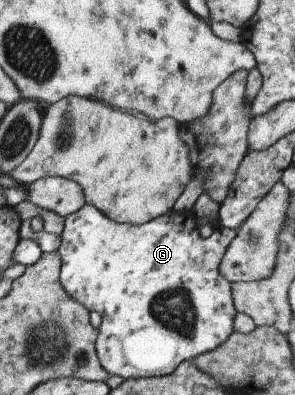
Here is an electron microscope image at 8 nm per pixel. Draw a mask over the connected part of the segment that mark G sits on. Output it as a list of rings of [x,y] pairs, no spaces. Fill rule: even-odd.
[[[85,203],[77,212],[65,217],[64,229],[60,234],[61,245],[57,248],[61,259],[60,283],[73,300],[82,304],[89,312],[101,314],[102,321],[98,326],[96,353],[101,366],[110,374],[122,376],[125,379],[143,377],[162,377],[171,374],[183,361],[191,361],[197,355],[215,350],[234,331],[236,311],[232,299],[232,284],[219,272],[219,263],[231,241],[235,238],[236,230],[217,225],[213,234],[202,237],[198,231],[199,222],[193,211],[169,211],[142,225],[130,225],[111,220],[95,206]]]

